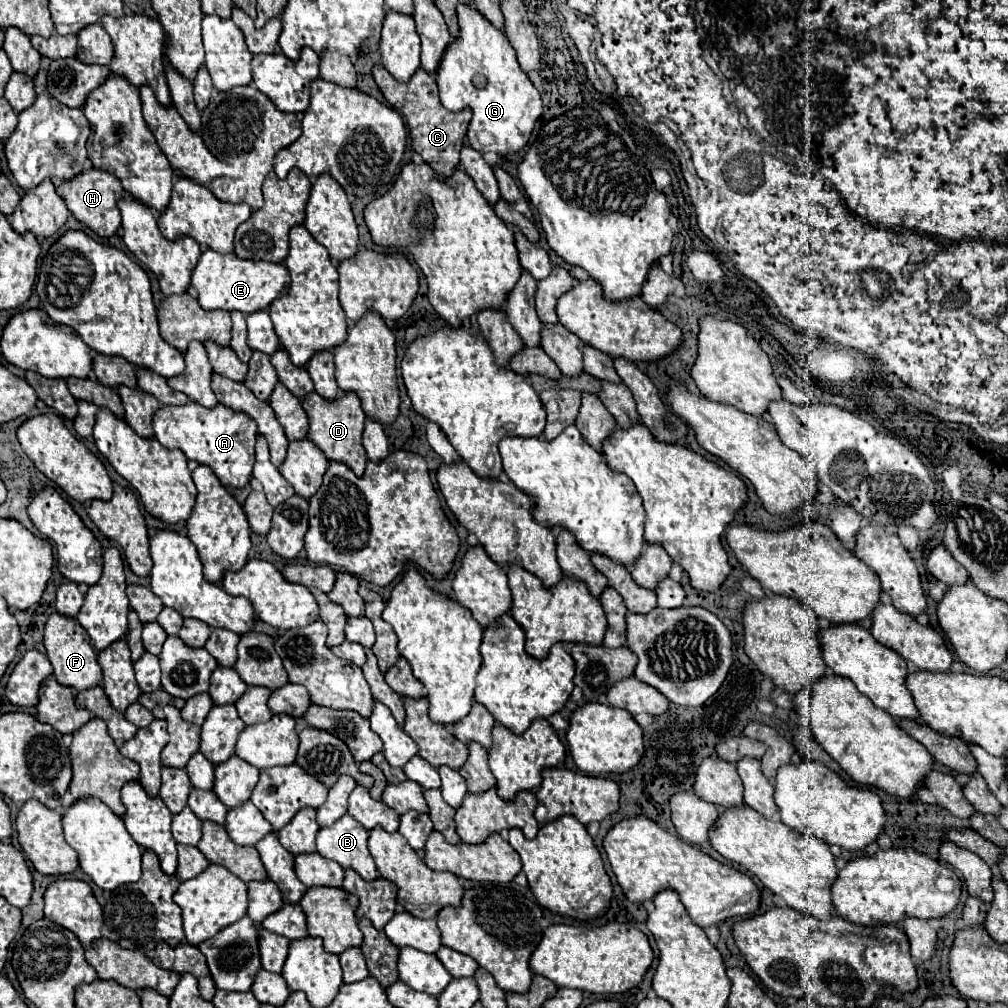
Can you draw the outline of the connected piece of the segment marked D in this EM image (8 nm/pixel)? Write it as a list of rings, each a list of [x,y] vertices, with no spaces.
[[[310,393],[302,399],[302,407],[310,421],[310,429],[308,429],[310,441],[318,445],[318,449],[328,457],[328,461],[344,463],[354,471],[354,475],[362,477],[366,461],[368,461],[364,445],[362,445],[362,429],[364,429],[366,415],[362,413],[358,397],[354,397],[354,393],[344,393],[342,397],[334,401],[322,401],[318,393]]]

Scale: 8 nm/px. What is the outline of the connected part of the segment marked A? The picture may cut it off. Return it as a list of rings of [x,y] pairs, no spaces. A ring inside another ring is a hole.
[[[198,403],[180,407],[162,405],[162,409],[154,415],[152,427],[154,437],[166,449],[180,449],[190,461],[208,465],[224,487],[242,489],[250,483],[256,445],[256,429],[250,417],[242,413],[230,413],[230,409],[224,405],[216,405],[214,409],[206,409]]]

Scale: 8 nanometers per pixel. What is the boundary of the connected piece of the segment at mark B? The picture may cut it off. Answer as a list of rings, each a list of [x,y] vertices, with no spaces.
[[[350,815],[320,829],[316,845],[322,857],[336,861],[344,869],[354,869],[362,879],[378,879],[376,863],[368,851],[368,831]]]

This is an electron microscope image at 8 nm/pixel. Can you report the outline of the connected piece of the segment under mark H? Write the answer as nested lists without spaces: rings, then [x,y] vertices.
[[[90,169],[90,171],[80,173],[78,177],[74,177],[74,181],[66,181],[66,185],[60,185],[56,191],[64,199],[64,203],[68,205],[68,209],[76,221],[84,223],[88,229],[92,229],[100,237],[116,235],[116,231],[120,227],[118,201],[124,197],[124,189],[112,173]]]

